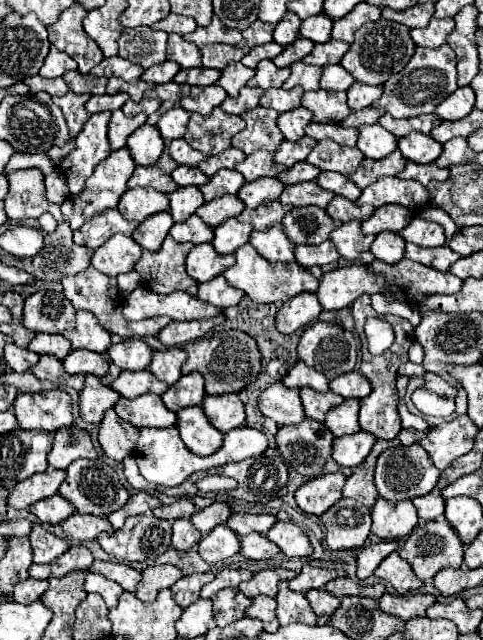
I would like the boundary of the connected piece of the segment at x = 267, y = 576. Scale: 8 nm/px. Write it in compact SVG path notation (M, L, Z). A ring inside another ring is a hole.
M266 569L266 571L260 571L260 573L256 573L254 577L252 577L252 581L248 581L248 583L242 583L240 585L240 591L246 595L246 597L250 597L250 599L254 599L254 597L258 597L258 595L264 595L264 593L278 593L278 581L280 581L280 577L278 577L278 573L274 571L274 569Z

